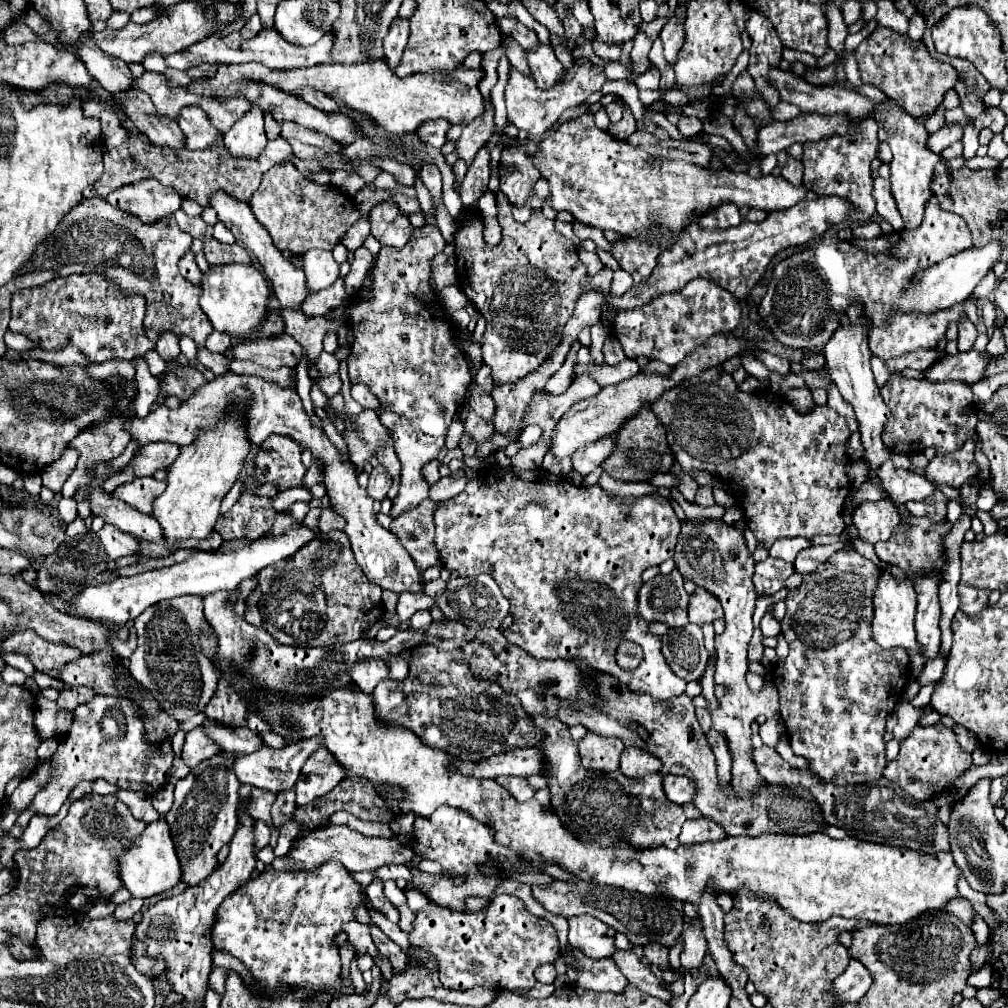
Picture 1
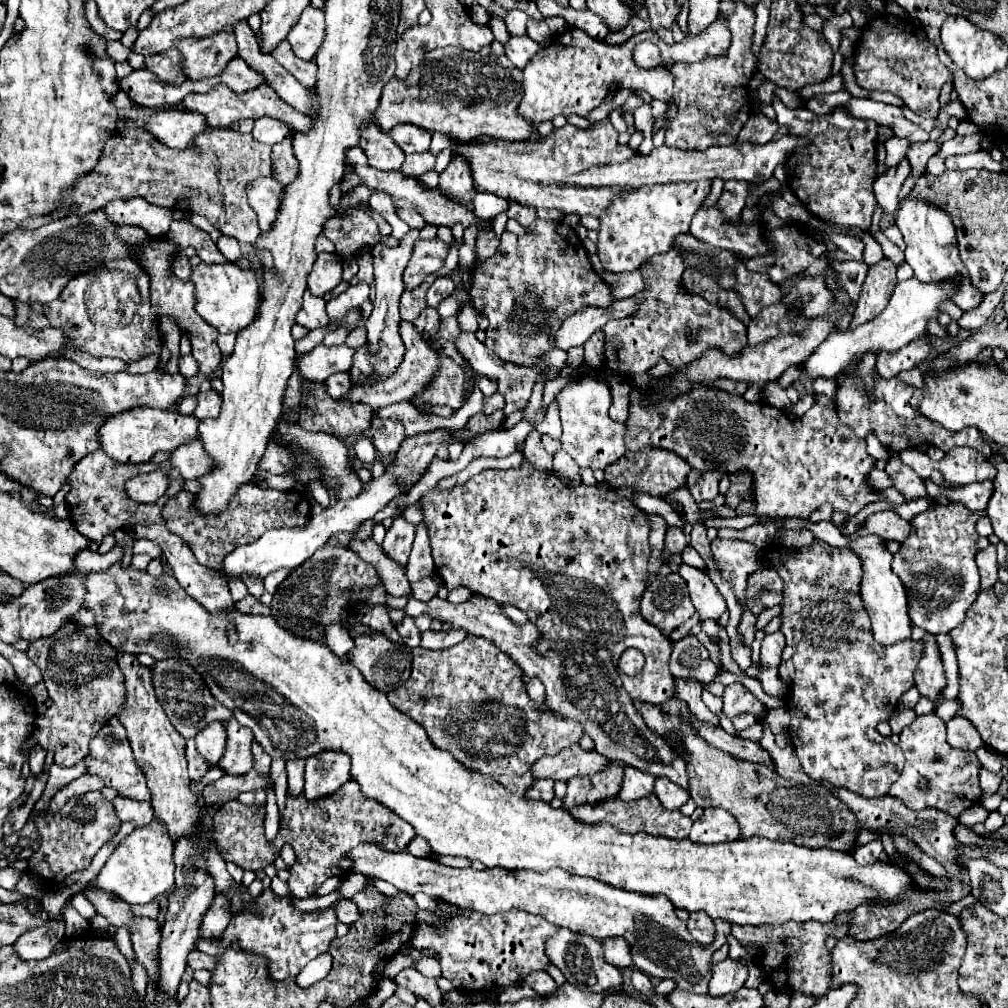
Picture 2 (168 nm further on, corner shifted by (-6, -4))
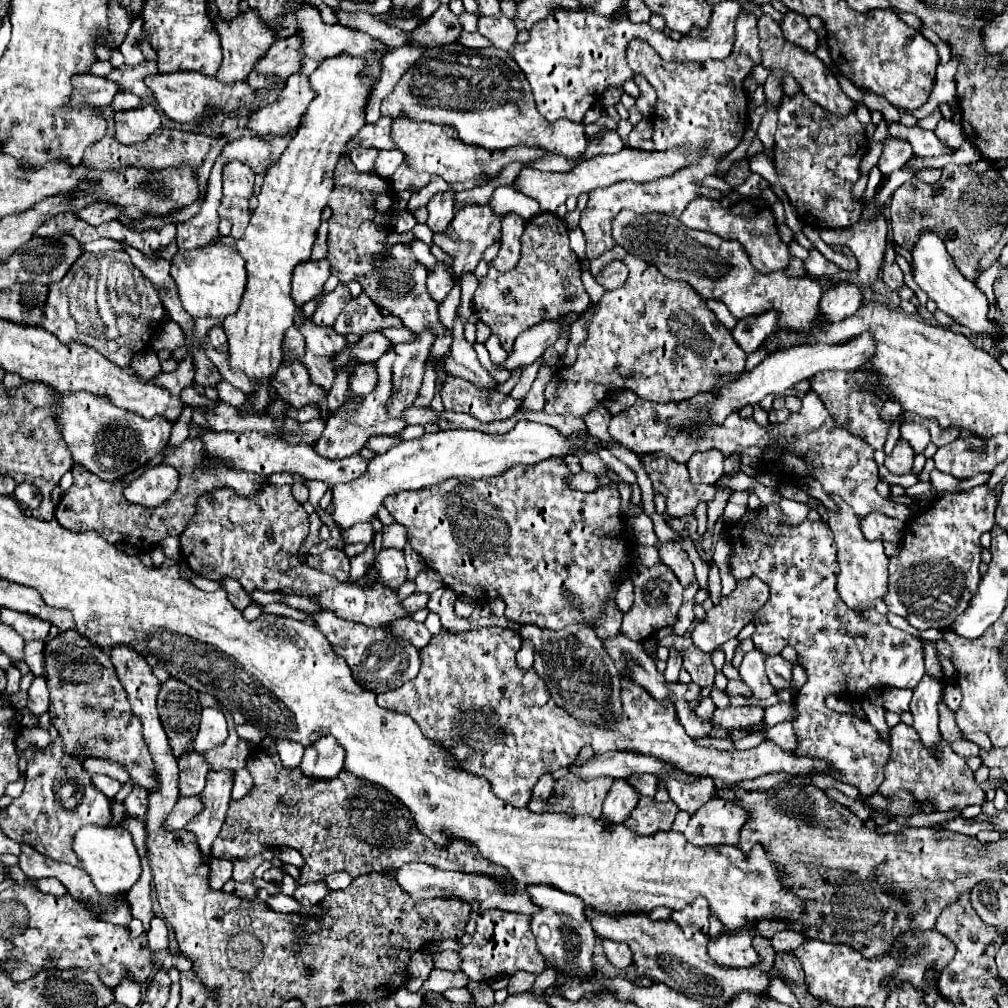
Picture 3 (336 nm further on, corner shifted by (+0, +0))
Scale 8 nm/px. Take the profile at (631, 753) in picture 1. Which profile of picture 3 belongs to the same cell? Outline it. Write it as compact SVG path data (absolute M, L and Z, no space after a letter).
M617 778L603 802L603 820L611 824L623 822L631 814L633 806L637 806L637 802L639 802L639 792L633 790L633 786L627 780Z

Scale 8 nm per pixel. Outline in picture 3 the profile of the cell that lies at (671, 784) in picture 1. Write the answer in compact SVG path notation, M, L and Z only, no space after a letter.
M633 774L633 778L627 778L637 792L641 792L643 796L655 796L657 794L657 776L653 774Z

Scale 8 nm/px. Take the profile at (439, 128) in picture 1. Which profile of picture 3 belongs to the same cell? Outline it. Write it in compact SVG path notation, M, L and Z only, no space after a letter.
M379 118L375 124L365 124L357 138L349 142L349 146L363 146L363 148L377 148L377 150L393 150L395 142L391 138L391 118Z

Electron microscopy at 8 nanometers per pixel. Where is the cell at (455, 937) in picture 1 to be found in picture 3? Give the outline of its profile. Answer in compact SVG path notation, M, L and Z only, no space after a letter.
M497 908L479 914L477 930L471 936L471 942L467 946L461 946L457 954L461 956L461 972L469 980L477 982L489 982L499 974L511 976L517 970L541 974L545 968L545 960L541 958L541 954L537 954L535 948L535 938L531 932L531 916L519 912L505 912Z

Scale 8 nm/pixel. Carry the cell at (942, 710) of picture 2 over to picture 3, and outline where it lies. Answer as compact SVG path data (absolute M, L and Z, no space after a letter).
M947 684L943 700L949 706L949 710L955 712L959 708L959 704L961 704L961 690L959 690L959 686L957 684Z

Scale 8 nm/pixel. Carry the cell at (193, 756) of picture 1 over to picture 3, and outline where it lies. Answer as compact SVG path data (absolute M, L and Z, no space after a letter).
M203 708L199 732L193 740L195 752L207 752L211 748L217 748L227 738L227 720L225 714L219 708Z

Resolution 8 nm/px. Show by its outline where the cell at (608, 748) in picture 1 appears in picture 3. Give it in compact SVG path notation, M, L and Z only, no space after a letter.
M559 778L555 780L553 794L549 798L551 812L589 814L601 818L601 804L613 786L613 778Z

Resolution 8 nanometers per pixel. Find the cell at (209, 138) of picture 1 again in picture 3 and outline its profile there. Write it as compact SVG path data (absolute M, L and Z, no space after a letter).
M155 106L115 112L115 136L121 144L137 144L149 140L161 128L161 112Z

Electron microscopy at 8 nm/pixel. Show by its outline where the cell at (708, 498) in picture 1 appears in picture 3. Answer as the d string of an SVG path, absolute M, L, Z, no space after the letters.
M707 450L697 452L687 462L691 482L695 486L699 484L715 484L723 476L723 454L719 450Z

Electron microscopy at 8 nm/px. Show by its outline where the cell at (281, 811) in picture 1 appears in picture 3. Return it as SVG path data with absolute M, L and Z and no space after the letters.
M279 742L277 744L279 750L279 758L287 768L297 768L301 764L301 756L303 756L303 746L297 746L295 742Z

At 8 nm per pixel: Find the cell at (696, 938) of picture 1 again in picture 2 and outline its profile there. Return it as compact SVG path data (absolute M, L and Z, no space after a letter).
M703 912L689 914L687 928L689 928L691 936L693 936L701 946L711 944L713 938L715 938L715 924L713 924L713 920L711 920L707 914L703 914Z

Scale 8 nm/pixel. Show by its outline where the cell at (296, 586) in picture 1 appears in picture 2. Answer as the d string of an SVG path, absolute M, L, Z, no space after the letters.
M321 546L311 556L311 562L303 562L303 566L295 568L295 572L277 588L277 592L273 594L273 602L271 602L271 616L279 622L279 626L283 626L285 630L289 630L301 638L325 640L323 628L333 620L339 622L341 614L349 606L349 596L345 596L343 592L345 590L361 590L363 586L373 588L375 584L379 584L379 576L375 572L375 568L369 562L363 562L353 550L341 548L341 546Z

